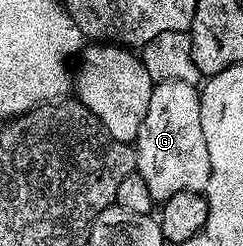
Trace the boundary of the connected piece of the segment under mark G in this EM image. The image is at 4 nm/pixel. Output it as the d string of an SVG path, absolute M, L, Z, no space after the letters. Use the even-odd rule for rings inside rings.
M159 81L148 102L148 115L138 132L137 172L148 183L155 202L167 201L180 191L205 194L210 178L208 143L204 143L204 127L200 127L199 90L188 83Z

